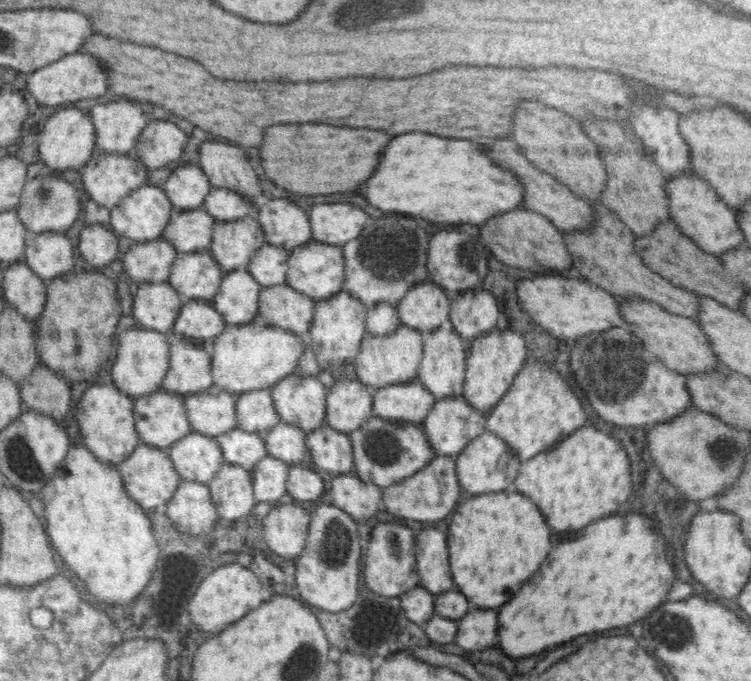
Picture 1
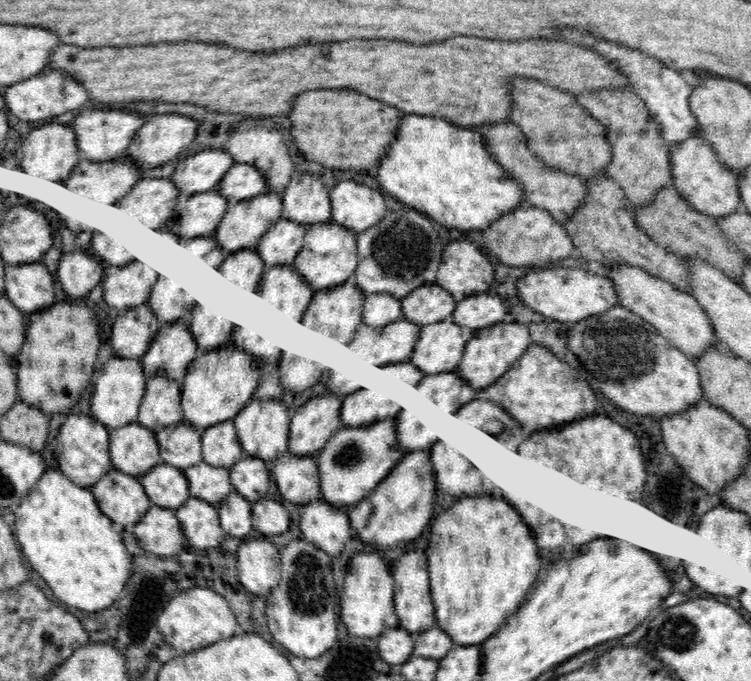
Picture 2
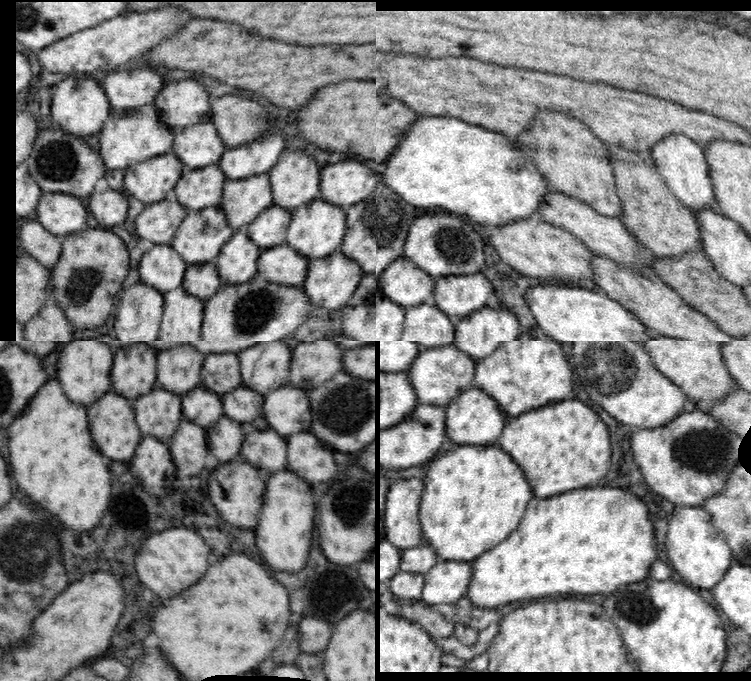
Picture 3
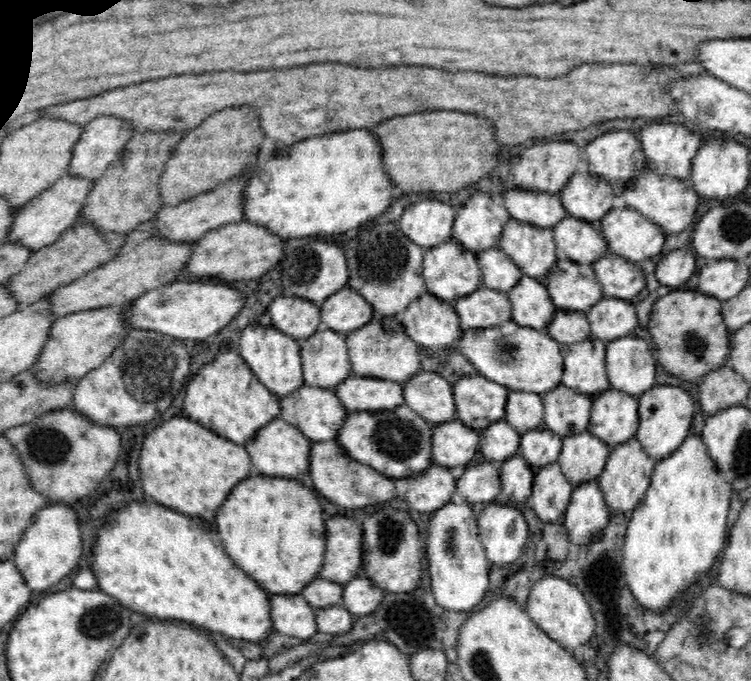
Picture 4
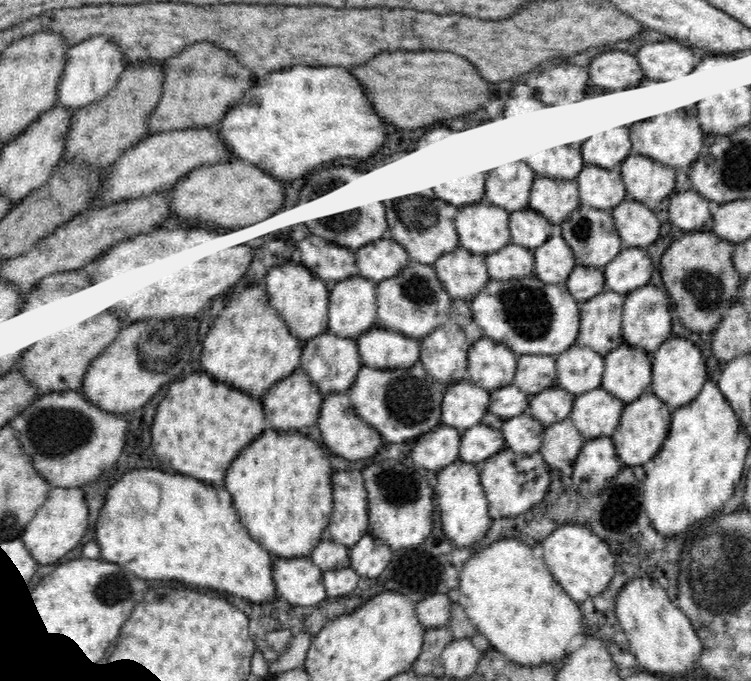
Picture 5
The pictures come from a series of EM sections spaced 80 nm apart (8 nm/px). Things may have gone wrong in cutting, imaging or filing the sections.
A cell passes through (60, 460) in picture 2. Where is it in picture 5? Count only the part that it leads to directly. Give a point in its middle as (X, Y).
(678, 371)

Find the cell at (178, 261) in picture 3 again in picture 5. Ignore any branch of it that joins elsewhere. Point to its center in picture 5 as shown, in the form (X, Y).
(629, 270)

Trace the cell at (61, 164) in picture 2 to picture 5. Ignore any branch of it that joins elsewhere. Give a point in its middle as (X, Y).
(723, 107)

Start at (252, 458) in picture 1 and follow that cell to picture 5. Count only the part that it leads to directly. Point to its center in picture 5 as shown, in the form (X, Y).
(552, 405)

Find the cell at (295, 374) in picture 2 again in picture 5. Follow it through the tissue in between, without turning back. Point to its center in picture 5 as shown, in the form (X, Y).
(463, 275)

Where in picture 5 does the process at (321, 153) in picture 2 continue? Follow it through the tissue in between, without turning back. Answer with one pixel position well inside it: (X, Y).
(405, 91)

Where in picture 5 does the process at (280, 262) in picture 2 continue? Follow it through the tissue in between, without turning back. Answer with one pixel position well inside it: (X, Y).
(527, 229)

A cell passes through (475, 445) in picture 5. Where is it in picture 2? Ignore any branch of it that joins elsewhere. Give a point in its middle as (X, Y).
(268, 518)

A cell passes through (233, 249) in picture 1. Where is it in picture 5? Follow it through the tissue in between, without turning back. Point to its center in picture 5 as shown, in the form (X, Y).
(557, 200)

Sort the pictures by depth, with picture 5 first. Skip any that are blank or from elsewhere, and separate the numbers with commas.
5, 3, 4, 1, 2

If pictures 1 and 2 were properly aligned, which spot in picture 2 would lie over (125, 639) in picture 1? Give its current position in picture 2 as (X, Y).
(95, 638)

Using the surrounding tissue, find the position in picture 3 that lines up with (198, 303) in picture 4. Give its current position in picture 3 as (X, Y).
(562, 304)

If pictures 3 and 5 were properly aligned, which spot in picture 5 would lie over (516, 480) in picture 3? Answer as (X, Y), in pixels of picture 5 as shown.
(245, 472)

